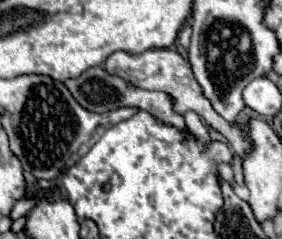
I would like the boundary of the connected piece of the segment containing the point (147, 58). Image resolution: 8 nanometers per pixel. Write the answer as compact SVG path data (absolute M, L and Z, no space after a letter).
M118 50L108 56L108 60L104 62L104 70L112 76L120 76L122 80L128 80L128 84L132 84L134 88L154 90L154 92L162 90L164 94L172 96L172 108L176 108L176 112L180 112L180 114L186 114L190 110L196 112L208 126L212 126L222 136L226 136L226 140L230 140L230 146L238 156L244 156L250 150L250 142L246 140L246 134L240 128L236 128L234 124L228 124L222 116L218 116L214 112L214 108L210 106L210 102L202 96L202 90L194 80L190 64L176 50L146 50L138 56Z

